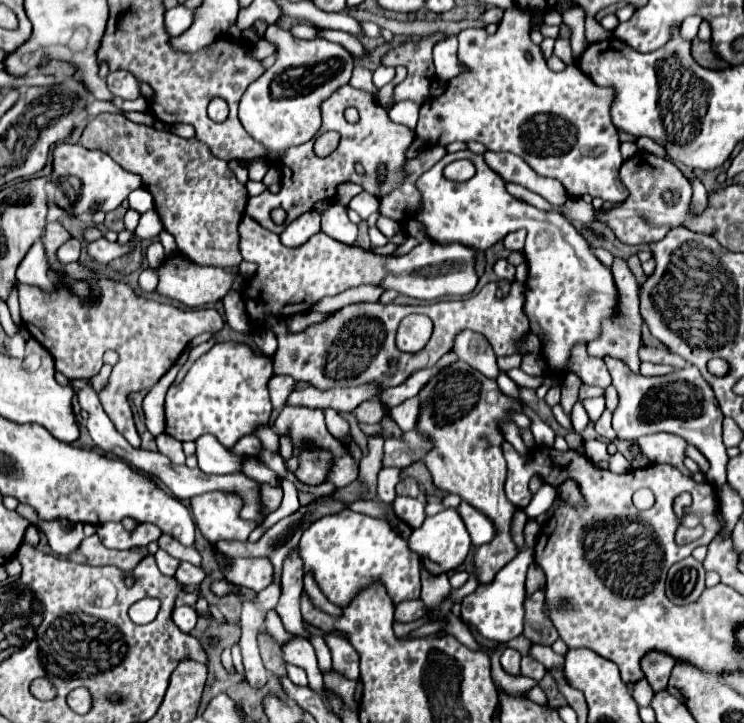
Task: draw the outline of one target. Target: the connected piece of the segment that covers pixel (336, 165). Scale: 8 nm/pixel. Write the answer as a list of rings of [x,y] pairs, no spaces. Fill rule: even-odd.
[[[348,84],[338,88],[330,98],[326,98],[322,102],[322,128],[318,130],[318,134],[328,132],[328,130],[336,130],[340,132],[340,144],[338,148],[326,156],[320,158],[314,152],[314,138],[304,142],[302,146],[290,148],[290,152],[284,154],[282,162],[280,162],[280,170],[282,170],[282,190],[280,194],[272,194],[272,192],[264,192],[260,196],[252,196],[248,200],[246,206],[246,214],[250,214],[258,224],[262,224],[266,230],[274,232],[274,234],[282,234],[284,228],[296,220],[300,214],[312,210],[312,204],[316,200],[330,200],[334,196],[334,190],[340,182],[358,182],[360,186],[364,186],[370,194],[378,196],[380,194],[380,182],[378,182],[378,168],[384,166],[386,174],[390,174],[390,192],[394,188],[398,188],[398,184],[402,184],[402,180],[406,180],[406,152],[414,142],[414,132],[406,126],[400,124],[392,124],[388,120],[388,114],[384,108],[380,108],[370,94],[350,88]],[[354,106],[360,114],[360,120],[356,124],[346,122],[344,118],[344,108]],[[356,164],[362,164],[362,168],[366,170],[366,176],[358,176],[356,174]],[[272,208],[284,208],[288,218],[284,224],[276,226],[270,220],[270,210]]]

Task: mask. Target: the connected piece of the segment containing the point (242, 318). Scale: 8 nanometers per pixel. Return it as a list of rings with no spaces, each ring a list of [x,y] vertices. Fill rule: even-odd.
[[[230,290],[222,302],[224,302],[224,312],[226,312],[226,322],[230,324],[230,328],[246,334],[250,330],[250,320],[246,318],[242,296],[236,290]]]

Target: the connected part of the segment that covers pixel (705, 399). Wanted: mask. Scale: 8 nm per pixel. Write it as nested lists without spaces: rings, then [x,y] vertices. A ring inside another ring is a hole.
[[[604,357],[610,370],[612,384],[620,394],[620,404],[612,418],[612,428],[616,430],[618,440],[640,438],[654,432],[674,432],[694,444],[710,462],[710,484],[720,488],[726,484],[726,464],[728,454],[722,444],[722,410],[714,398],[712,388],[700,376],[700,370],[676,370],[668,376],[646,378],[641,374],[632,374],[632,370],[618,358]]]

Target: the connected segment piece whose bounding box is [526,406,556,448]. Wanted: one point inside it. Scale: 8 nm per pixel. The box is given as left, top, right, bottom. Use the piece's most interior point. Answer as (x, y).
(543, 434)

